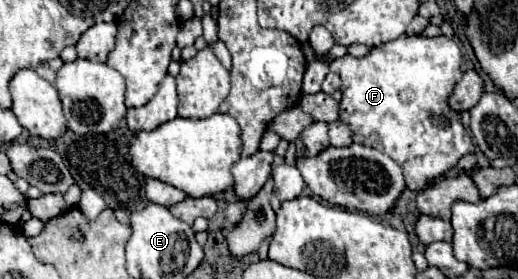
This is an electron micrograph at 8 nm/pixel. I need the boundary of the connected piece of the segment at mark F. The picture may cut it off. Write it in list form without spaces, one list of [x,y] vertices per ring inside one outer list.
[[[400,36],[372,48],[364,58],[352,58],[350,54],[336,58],[330,64],[330,70],[342,78],[340,120],[350,124],[354,142],[376,148],[400,164],[408,190],[426,188],[434,178],[448,174],[458,164],[460,156],[474,154],[472,138],[460,124],[460,114],[448,106],[448,96],[452,94],[454,84],[462,78],[462,54],[454,40],[446,36]]]

